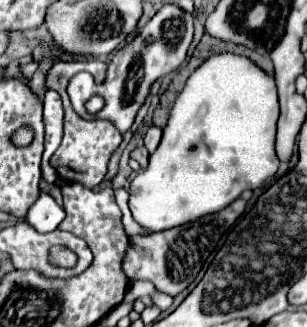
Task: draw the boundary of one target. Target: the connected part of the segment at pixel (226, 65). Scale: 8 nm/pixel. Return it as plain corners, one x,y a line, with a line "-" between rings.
216,54
212,56
212,60
206,60
200,68
194,70
194,74
188,78
184,90
178,94
168,124
164,128
164,136
162,142
158,146
158,150
154,154
150,154
150,164
148,168
144,168
142,172
138,172
134,176
134,180
130,182
130,210
134,220
148,232
162,232
162,230
170,230
170,228
178,228
180,224
188,224
188,220
198,220
200,216
208,216
212,212
218,212
222,208
226,208
228,204
232,204
246,188
254,190
258,188
264,180
268,180
270,176
276,174
278,170
278,156
274,150
274,140
276,140
276,122
278,122
278,94
276,94
276,84
274,78
270,78
264,70
260,70
252,60
248,60
246,56
238,56
238,54

